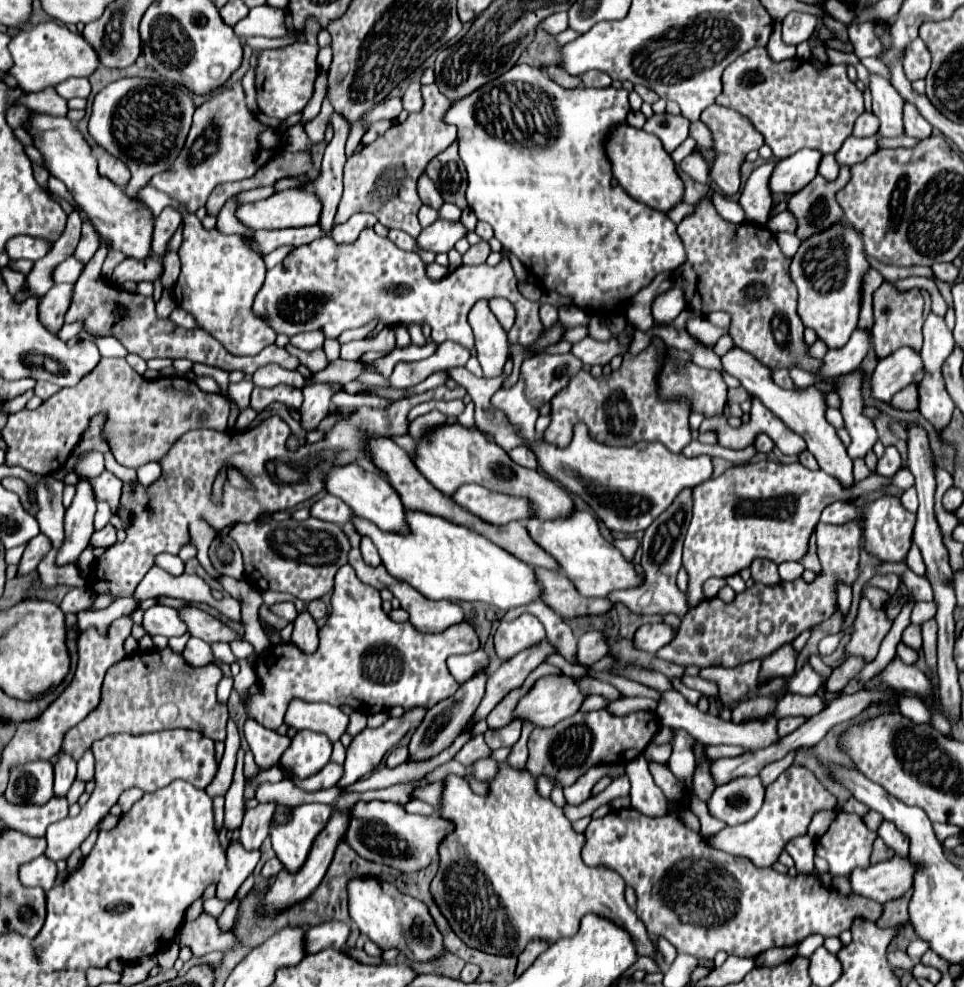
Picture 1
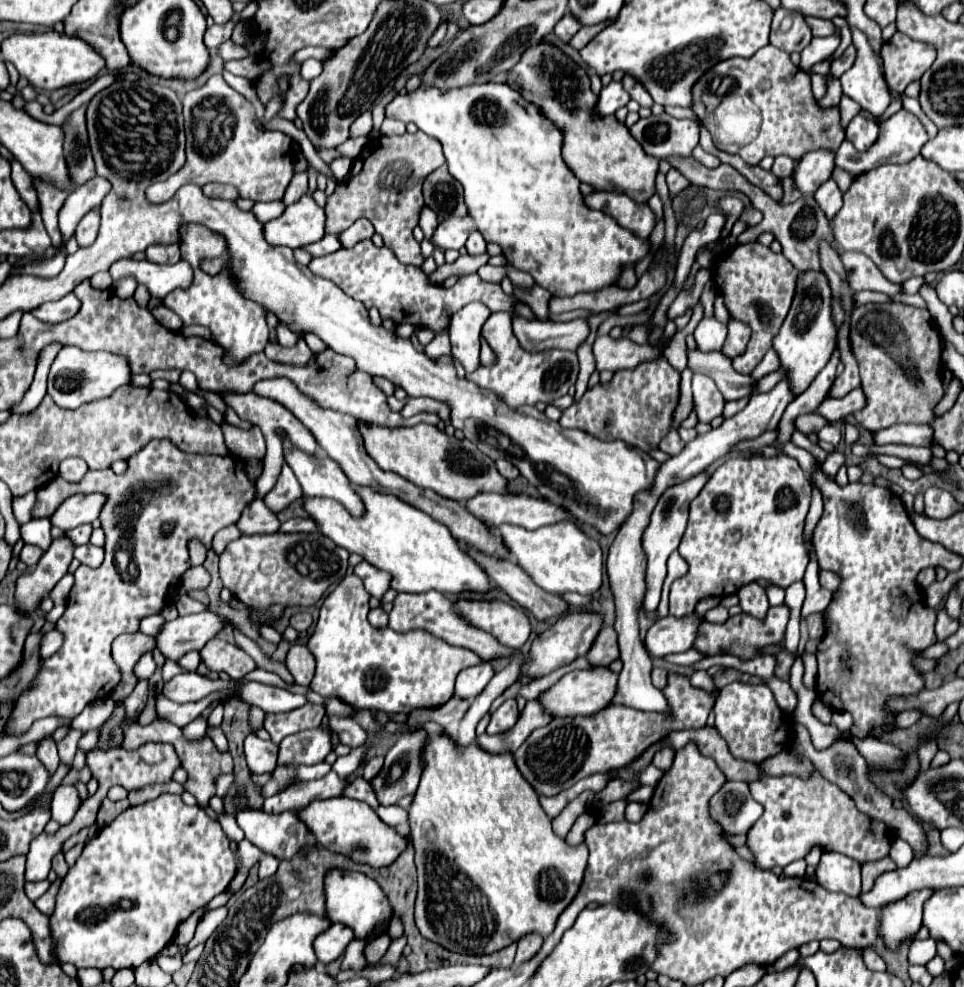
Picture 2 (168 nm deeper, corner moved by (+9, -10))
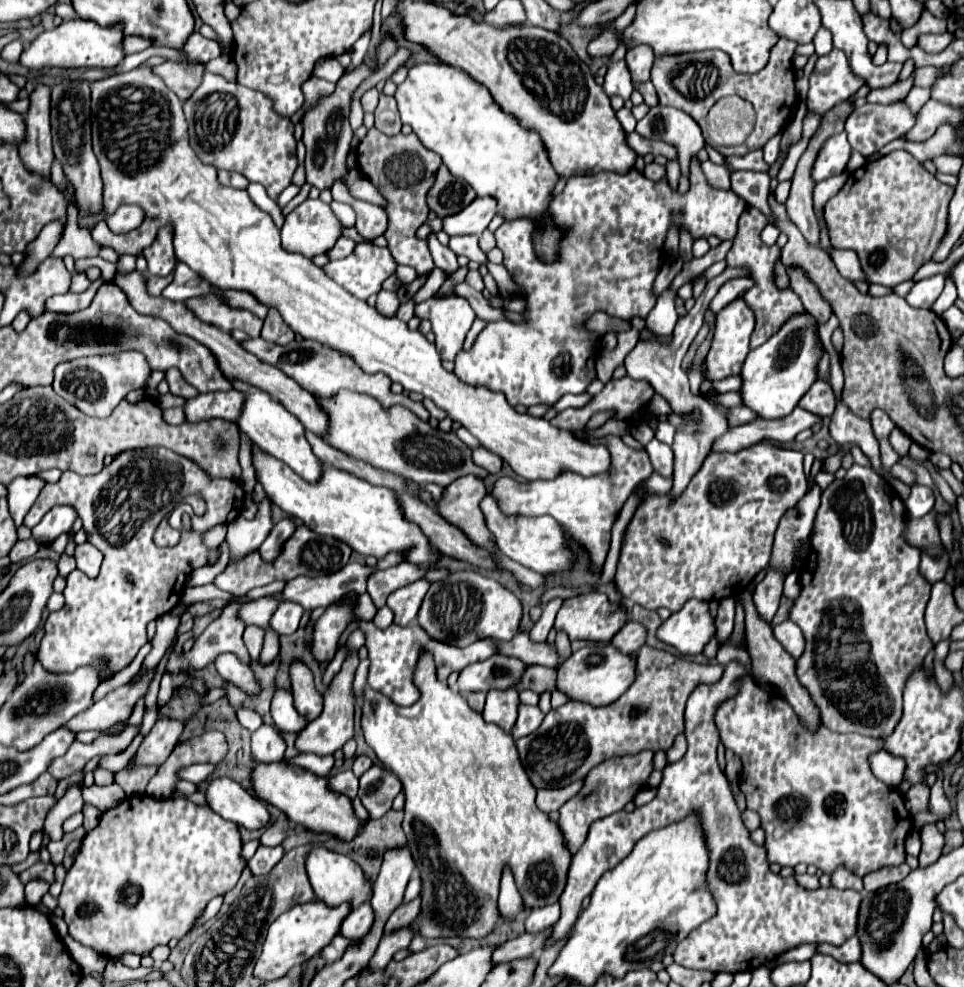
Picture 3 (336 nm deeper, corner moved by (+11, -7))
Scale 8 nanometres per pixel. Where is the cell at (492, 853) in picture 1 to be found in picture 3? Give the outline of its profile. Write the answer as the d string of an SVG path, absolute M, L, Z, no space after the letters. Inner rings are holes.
M422 652L418 658L414 684L420 690L420 698L412 708L396 706L388 696L370 688L362 694L364 738L376 752L380 764L398 776L406 794L402 828L424 884L422 914L412 926L424 938L484 938L500 922L496 900L506 864L510 864L514 872L524 904L536 908L558 902L566 886L572 856L564 846L558 824L550 822L548 814L534 804L536 788L522 768L514 738L502 728L486 724L482 716L468 706L464 696L436 678L430 652Z

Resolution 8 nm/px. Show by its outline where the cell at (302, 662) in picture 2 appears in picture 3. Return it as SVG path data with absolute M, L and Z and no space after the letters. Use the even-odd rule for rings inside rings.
M294 662L290 668L292 678L292 696L294 696L294 708L306 716L308 722L320 716L322 712L322 696L314 686L312 672L302 662Z

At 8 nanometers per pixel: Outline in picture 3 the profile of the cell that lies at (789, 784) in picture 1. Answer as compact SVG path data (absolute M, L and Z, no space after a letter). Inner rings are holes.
M750 676L740 682L738 696L726 700L718 708L716 724L722 744L734 750L742 760L738 784L746 794L748 808L762 816L768 860L782 866L796 866L800 862L808 866L814 864L824 874L832 874L834 868L844 866L860 878L884 866L900 866L906 860L904 840L912 828L912 814L900 790L878 780L868 762L872 752L882 750L884 740L858 734L836 734L826 726L818 726L814 732L800 724L796 712L782 696L760 690Z

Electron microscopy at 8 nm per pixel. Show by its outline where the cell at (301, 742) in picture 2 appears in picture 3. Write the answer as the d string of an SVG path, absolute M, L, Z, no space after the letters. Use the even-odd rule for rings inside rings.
M350 652L346 656L346 660L342 662L340 672L334 676L334 680L330 682L330 686L324 692L324 710L322 710L322 714L314 722L306 724L306 728L296 738L296 748L300 752L314 752L318 756L334 754L348 740L354 738L354 704L356 704L356 698L354 698L352 682L354 682L358 662L360 662L358 652Z

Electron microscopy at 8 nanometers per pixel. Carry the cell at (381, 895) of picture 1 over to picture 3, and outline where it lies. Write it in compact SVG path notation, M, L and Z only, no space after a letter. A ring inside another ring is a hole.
M314 846L306 854L306 874L308 874L308 880L310 880L312 890L318 896L318 900L324 900L330 906L350 902L352 908L358 908L360 904L370 900L372 886L370 886L368 878L364 876L364 872L358 868L358 864L354 864L348 856L336 854L324 846Z

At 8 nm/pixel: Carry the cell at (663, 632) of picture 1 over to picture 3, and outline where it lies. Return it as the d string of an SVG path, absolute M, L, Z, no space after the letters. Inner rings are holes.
M690 600L680 612L674 612L658 630L658 638L682 654L700 654L714 636L714 618L710 604Z

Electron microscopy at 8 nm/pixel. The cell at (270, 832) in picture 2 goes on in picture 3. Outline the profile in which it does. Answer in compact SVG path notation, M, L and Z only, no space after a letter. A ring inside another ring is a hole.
M230 778L210 780L206 786L206 802L224 820L248 830L258 830L270 822L270 814L264 804Z

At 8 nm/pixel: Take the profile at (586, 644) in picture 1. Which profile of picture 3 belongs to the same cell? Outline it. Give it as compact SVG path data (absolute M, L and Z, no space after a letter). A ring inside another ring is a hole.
M628 620L626 626L612 638L612 644L624 654L632 654L632 652L638 652L646 644L646 634L648 630L644 624Z

